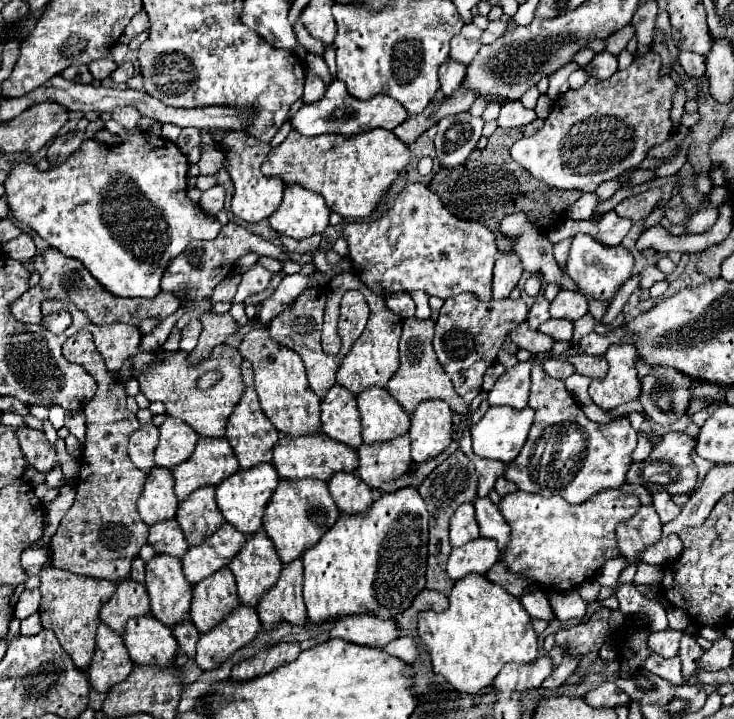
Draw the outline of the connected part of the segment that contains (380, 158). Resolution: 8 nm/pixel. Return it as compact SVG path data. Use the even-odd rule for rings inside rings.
M386 129L360 133L352 139L342 135L302 137L292 131L282 145L270 151L270 157L262 163L262 173L266 177L278 177L286 185L302 185L322 195L330 211L340 213L344 219L364 219L386 199L388 189L408 161L410 149Z

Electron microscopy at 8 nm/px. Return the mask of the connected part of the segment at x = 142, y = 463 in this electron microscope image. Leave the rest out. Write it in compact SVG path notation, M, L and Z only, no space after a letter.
M144 423L140 429L130 437L128 455L132 463L142 469L146 475L156 467L154 451L158 445L158 427L154 423Z

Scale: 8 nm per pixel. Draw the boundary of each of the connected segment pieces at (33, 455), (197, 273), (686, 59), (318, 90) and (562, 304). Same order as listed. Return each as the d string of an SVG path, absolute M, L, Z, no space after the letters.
M22 427L16 431L20 447L28 459L28 465L32 465L34 469L48 473L54 465L54 447L46 441L42 431L34 431L30 427Z
M230 221L228 225L222 227L222 231L218 233L218 237L214 241L192 241L186 247L186 251L170 263L170 267L166 269L166 273L162 277L162 291L168 291L168 293L176 295L178 299L186 299L186 301L208 299L208 297L212 297L214 287L224 281L224 277L232 271L234 263L240 257L244 257L246 253L266 255L266 257L274 257L280 261L290 259L290 255L286 251L282 251L278 245L274 245L274 243L266 241L264 237L258 237L258 235L250 233L248 229Z
M680 51L678 53L678 63L682 65L682 69L686 71L686 75L690 77L702 77L706 73L706 65L704 65L704 59L696 53L690 53L690 51Z
M306 75L306 85L304 85L304 103L316 103L324 97L326 85L318 75Z
M562 289L556 295L556 299L550 303L550 315L558 317L558 319L576 321L576 319L584 317L586 313L588 313L588 303L586 303L584 295L576 293L576 291Z

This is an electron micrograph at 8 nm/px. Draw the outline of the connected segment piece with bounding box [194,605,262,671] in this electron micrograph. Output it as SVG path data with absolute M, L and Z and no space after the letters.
M238 605L214 631L200 635L194 661L202 671L212 671L222 665L232 653L248 645L260 631L260 619L254 607Z

